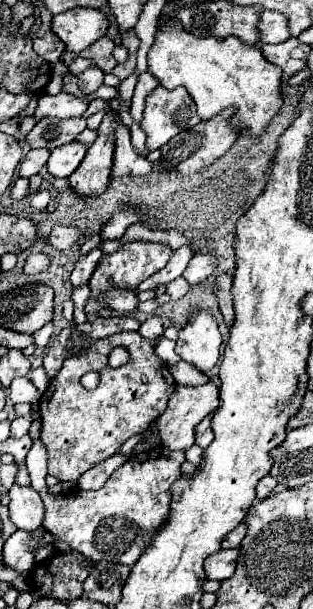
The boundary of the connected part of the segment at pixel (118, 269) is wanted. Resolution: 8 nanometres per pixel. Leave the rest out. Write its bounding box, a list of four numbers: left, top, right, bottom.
[86,242,170,312]

